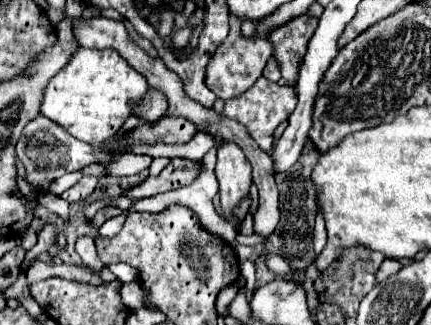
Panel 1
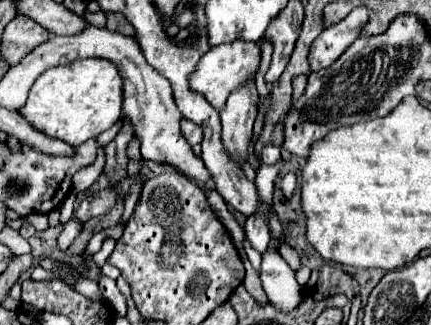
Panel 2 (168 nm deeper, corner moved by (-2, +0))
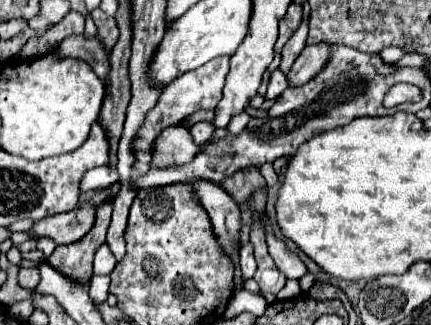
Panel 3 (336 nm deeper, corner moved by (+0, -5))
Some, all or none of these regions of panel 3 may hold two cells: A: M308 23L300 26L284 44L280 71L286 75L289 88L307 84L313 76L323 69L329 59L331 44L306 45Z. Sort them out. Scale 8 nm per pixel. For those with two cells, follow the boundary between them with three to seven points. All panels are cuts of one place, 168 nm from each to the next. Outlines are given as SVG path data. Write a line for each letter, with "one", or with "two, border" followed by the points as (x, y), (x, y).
A: two, border (306, 45), (291, 63), (287, 74)

